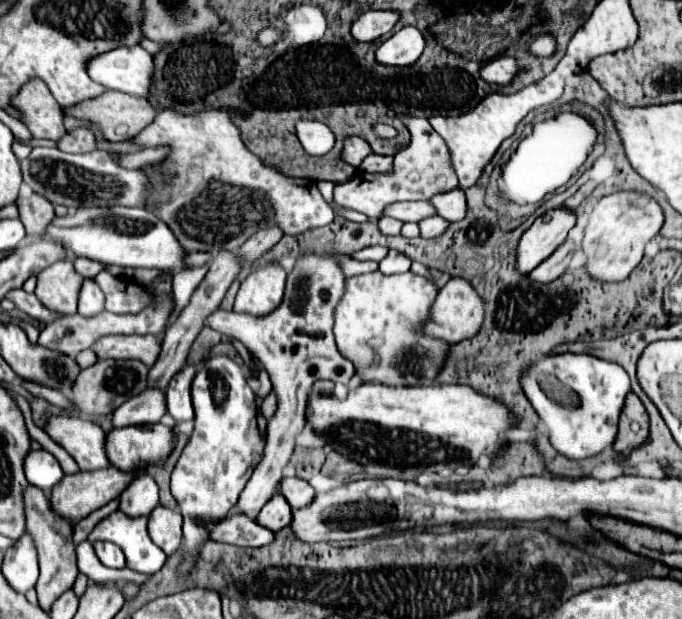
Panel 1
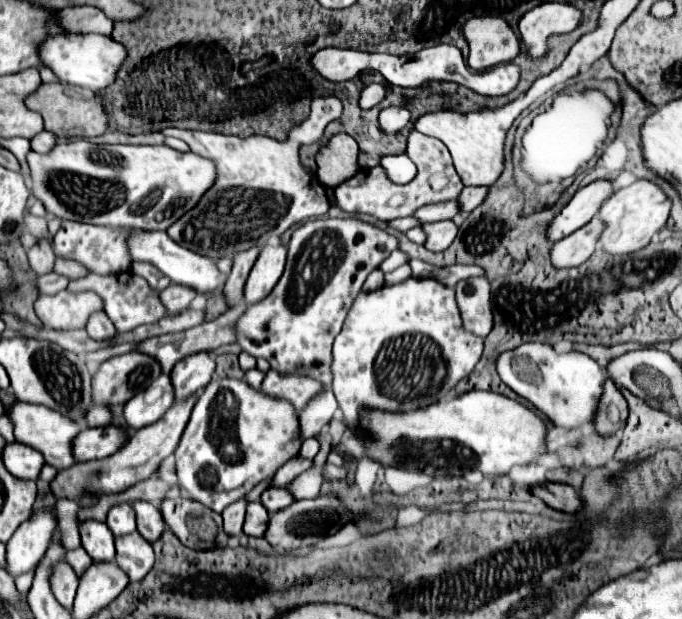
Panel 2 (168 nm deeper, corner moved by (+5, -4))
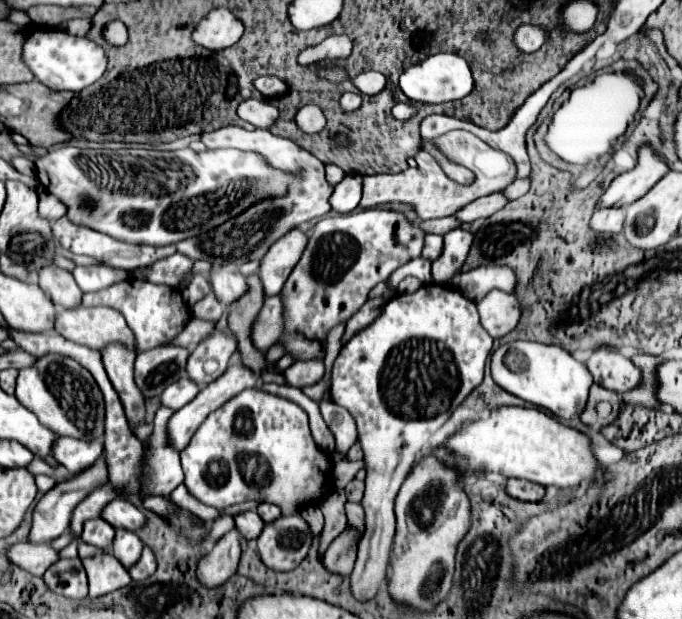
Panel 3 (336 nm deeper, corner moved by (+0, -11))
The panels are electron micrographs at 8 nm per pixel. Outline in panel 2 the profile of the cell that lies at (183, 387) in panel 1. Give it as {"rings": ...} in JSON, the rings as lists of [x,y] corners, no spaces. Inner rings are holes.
{"rings":[[[209,352],[191,354],[185,360],[177,362],[171,370],[171,384],[175,388],[175,402],[183,402],[189,396],[203,390],[209,384],[215,370],[215,360]]]}

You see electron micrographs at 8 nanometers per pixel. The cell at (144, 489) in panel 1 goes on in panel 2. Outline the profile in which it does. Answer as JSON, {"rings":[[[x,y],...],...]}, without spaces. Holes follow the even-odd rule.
{"rings":[[[131,502],[115,504],[107,514],[107,526],[113,534],[131,534],[135,532],[135,510]]]}

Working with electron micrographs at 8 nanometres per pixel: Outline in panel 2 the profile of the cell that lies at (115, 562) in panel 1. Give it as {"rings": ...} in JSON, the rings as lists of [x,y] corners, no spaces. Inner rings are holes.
{"rings":[[[87,520],[79,528],[81,542],[93,562],[113,562],[115,560],[115,544],[113,534],[103,522]]]}

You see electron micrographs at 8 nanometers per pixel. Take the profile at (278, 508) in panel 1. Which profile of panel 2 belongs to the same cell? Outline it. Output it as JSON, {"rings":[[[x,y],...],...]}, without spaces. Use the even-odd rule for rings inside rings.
{"rings":[[[251,502],[247,506],[247,518],[243,532],[249,536],[263,536],[269,524],[269,512],[263,508],[261,502]]]}

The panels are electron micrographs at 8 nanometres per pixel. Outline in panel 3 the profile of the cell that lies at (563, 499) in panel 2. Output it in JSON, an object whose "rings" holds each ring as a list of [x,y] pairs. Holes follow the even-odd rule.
{"rings":[[[508,479],[506,481],[506,493],[510,497],[522,499],[522,501],[536,501],[536,499],[540,499],[544,495],[542,491],[544,489],[540,485],[530,487],[530,481],[524,481],[524,479]]]}

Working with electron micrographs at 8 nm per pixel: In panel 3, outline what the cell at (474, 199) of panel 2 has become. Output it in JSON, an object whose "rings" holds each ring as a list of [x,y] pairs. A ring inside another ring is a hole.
{"rings":[[[526,177],[526,179],[516,179],[510,187],[504,189],[504,195],[508,195],[508,199],[518,199],[518,197],[522,197],[524,193],[528,193],[528,189],[530,189],[530,177]]]}

